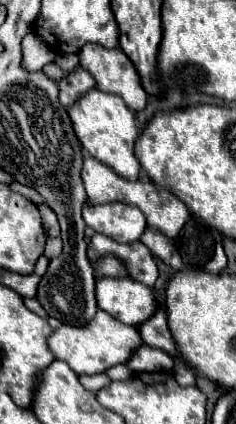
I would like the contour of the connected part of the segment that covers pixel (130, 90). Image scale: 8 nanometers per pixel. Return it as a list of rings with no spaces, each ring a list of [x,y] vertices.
[[[87,44],[79,54],[81,66],[95,78],[97,88],[107,94],[117,94],[125,100],[127,108],[139,112],[147,104],[147,92],[139,82],[139,74],[127,54],[119,50],[107,50],[103,46]]]

